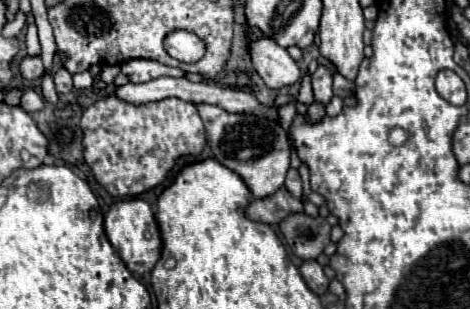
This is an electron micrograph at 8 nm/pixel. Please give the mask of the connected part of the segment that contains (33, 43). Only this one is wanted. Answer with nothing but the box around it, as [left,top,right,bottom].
[25,24,41,56]

